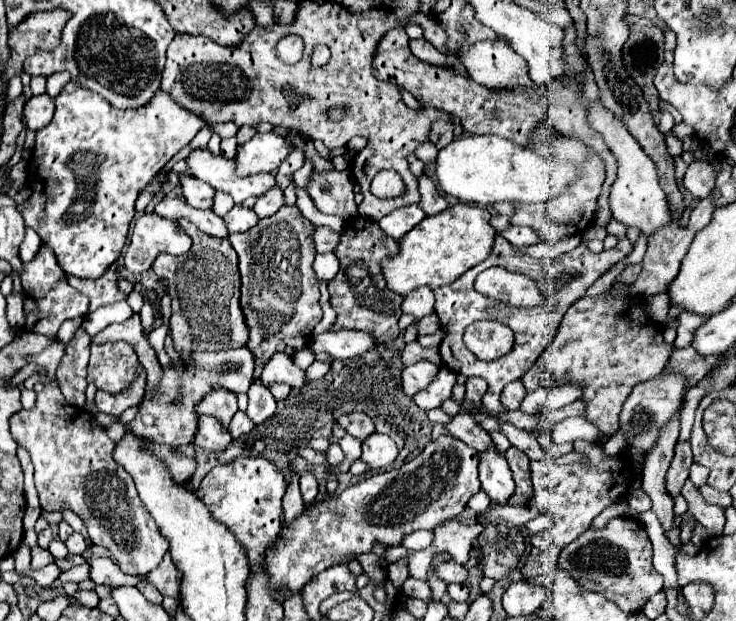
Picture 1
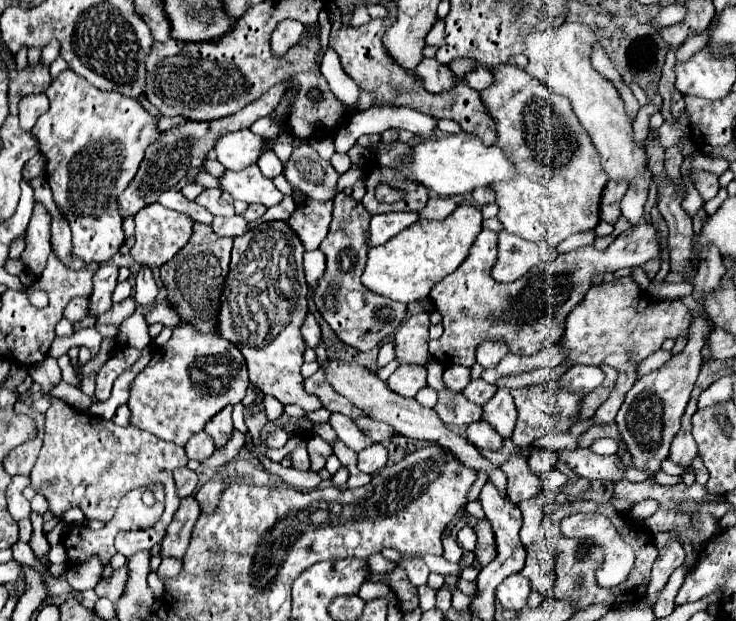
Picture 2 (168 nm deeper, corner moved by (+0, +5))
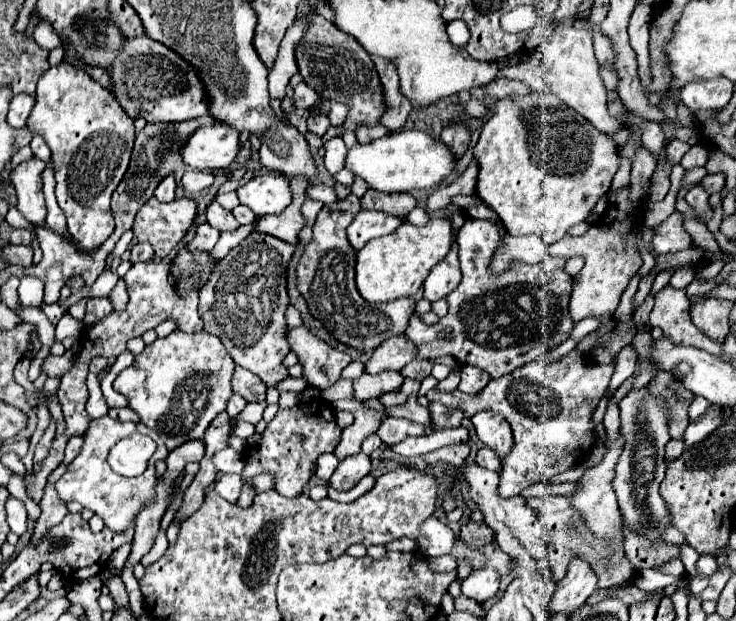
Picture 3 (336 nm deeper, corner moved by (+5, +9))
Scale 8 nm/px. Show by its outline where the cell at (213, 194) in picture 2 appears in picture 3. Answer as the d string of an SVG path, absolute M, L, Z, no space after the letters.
M212 202L206 210L206 218L208 218L208 224L214 226L216 230L220 232L226 232L226 230L236 230L240 224L236 222L236 218L232 216L230 210L224 210L218 202Z

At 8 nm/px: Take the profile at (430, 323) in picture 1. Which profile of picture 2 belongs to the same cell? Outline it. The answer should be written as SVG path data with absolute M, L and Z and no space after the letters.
M421 312L411 316L401 324L395 334L395 352L397 360L403 364L427 364L429 352L429 314Z

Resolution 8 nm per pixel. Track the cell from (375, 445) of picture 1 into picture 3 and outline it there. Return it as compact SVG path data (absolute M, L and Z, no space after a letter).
M362 452L344 458L338 468L334 470L328 484L336 490L350 490L354 488L366 474L370 472L370 458Z

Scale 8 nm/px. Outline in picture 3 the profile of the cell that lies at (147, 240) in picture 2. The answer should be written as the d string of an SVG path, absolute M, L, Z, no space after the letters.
M150 198L136 214L132 232L138 242L150 242L158 258L172 252L182 242L196 218L196 202L192 198L180 198L174 202L158 202Z

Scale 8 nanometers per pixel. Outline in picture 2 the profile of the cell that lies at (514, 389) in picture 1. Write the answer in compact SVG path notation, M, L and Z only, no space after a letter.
M511 388L497 390L497 394L483 406L483 420L487 420L503 438L513 434L517 410L511 398Z

